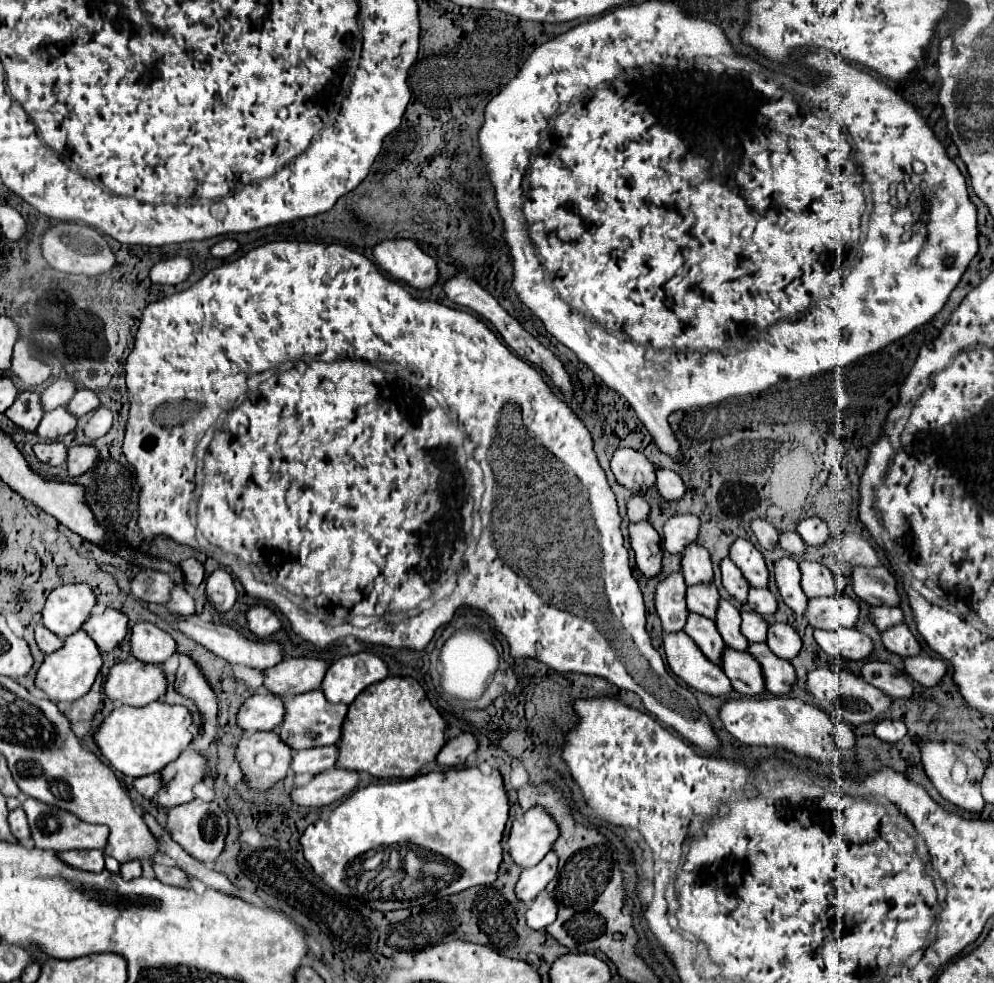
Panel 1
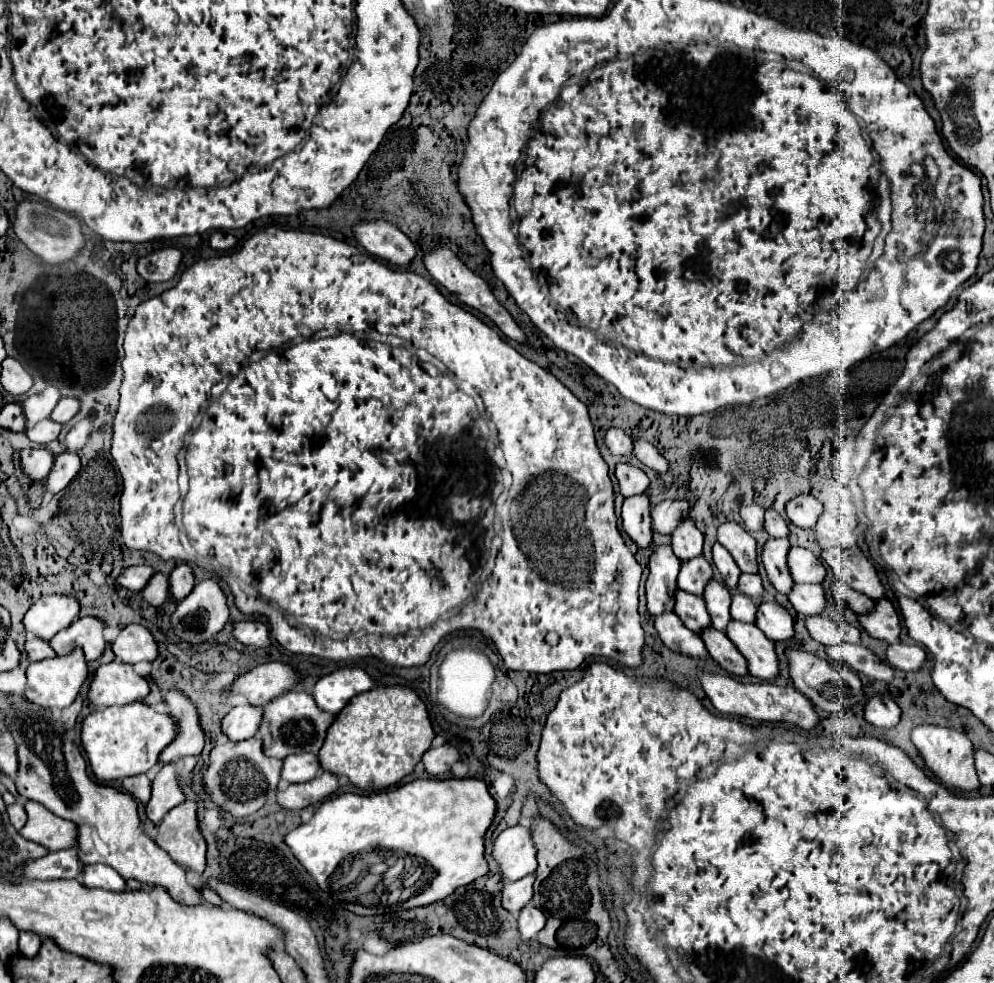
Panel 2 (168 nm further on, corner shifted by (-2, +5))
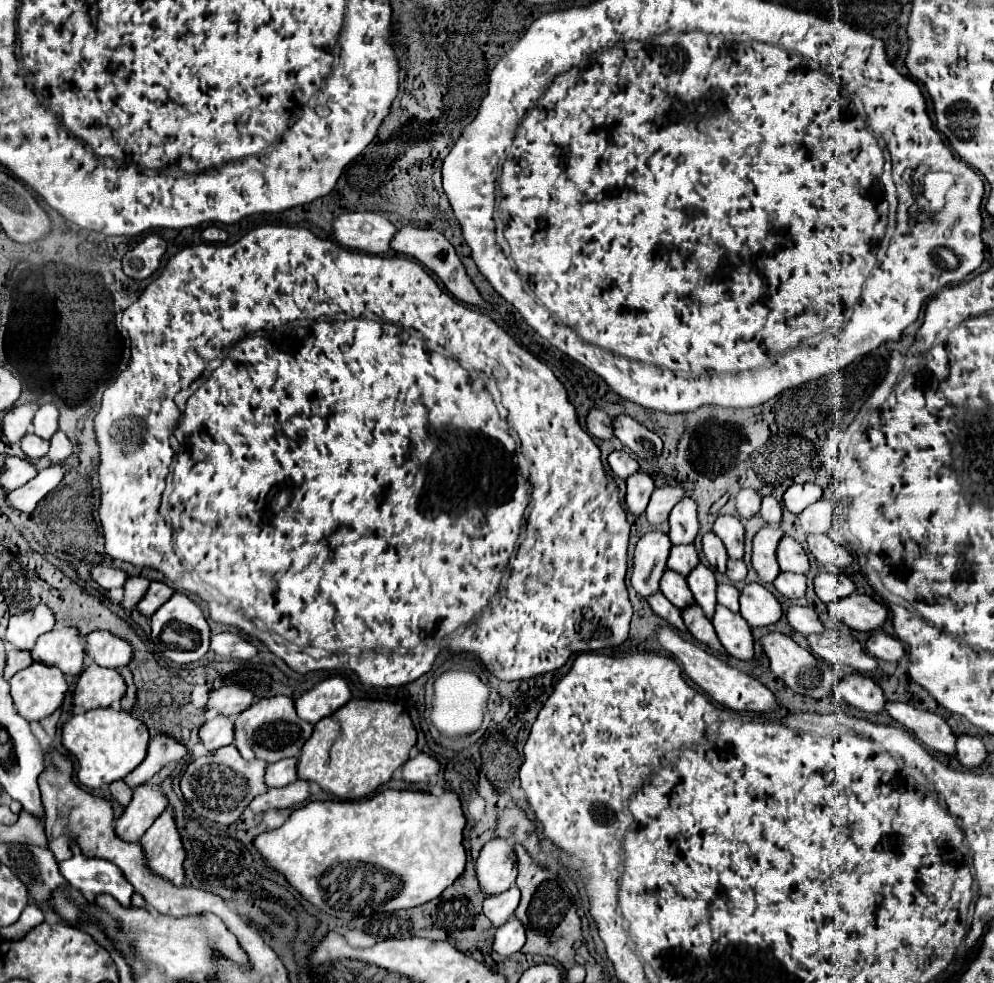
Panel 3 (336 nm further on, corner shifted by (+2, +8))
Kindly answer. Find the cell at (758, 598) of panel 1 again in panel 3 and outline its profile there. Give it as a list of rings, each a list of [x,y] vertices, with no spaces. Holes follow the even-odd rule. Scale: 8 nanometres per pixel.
[[[729,559],[725,575],[729,577],[729,581],[743,581],[747,575],[747,567],[745,567],[743,559]]]

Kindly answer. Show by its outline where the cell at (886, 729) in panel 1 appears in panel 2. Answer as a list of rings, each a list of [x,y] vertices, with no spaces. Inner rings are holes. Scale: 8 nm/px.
[[[871,698],[865,704],[865,720],[877,728],[895,728],[901,722],[901,708],[891,698]]]

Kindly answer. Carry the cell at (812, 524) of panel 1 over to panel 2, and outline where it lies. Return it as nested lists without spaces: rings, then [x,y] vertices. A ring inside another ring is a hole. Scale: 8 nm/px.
[[[801,494],[787,504],[787,518],[799,528],[813,528],[823,514],[823,506],[811,494]]]

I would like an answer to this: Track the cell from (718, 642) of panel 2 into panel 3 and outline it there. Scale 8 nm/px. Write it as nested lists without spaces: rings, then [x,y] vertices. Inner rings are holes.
[[[695,603],[689,605],[687,609],[683,609],[683,611],[681,611],[681,617],[683,617],[685,627],[689,629],[689,633],[691,633],[697,641],[705,643],[705,645],[711,647],[713,651],[723,651],[723,647],[719,645],[719,639],[717,639],[717,635],[715,635],[715,631],[713,631],[711,621],[703,615],[703,611],[699,611],[699,607],[697,607]]]

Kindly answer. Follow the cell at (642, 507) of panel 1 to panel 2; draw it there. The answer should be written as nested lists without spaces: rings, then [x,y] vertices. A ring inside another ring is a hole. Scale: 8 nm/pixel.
[[[621,462],[615,468],[615,478],[619,482],[619,492],[623,498],[631,498],[635,494],[643,494],[649,486],[649,478],[645,476],[643,470],[639,470],[633,464]]]

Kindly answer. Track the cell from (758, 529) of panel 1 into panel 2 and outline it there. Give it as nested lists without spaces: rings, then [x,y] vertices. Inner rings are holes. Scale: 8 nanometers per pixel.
[[[753,504],[753,506],[745,506],[745,508],[741,510],[741,518],[743,518],[743,524],[745,524],[745,528],[749,528],[751,532],[763,530],[765,508],[763,508],[763,506],[759,506],[759,504]]]

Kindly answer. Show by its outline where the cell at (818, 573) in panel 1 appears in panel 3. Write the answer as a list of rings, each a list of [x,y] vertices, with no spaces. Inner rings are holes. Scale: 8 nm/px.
[[[785,535],[779,541],[777,547],[777,561],[781,571],[793,571],[793,573],[807,573],[809,571],[809,559],[803,547],[789,535]]]

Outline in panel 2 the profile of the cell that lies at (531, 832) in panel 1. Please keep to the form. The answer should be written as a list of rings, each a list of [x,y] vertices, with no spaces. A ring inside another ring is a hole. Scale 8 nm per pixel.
[[[517,824],[503,830],[495,840],[493,856],[501,864],[501,874],[505,880],[519,880],[535,872],[537,860],[531,828]]]

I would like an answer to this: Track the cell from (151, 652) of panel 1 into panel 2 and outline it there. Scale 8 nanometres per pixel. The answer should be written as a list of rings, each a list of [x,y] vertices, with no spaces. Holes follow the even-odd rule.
[[[129,624],[121,630],[113,642],[113,652],[119,660],[127,664],[137,664],[141,660],[155,660],[159,656],[157,640],[151,630],[143,624]]]

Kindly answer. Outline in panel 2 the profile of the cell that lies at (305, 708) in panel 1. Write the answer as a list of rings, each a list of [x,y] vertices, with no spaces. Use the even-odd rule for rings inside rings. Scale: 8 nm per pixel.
[[[291,690],[283,696],[277,696],[265,706],[263,722],[259,728],[259,734],[263,738],[263,750],[267,756],[281,760],[289,754],[301,754],[301,752],[317,754],[325,742],[325,734],[331,726],[331,720],[335,720],[335,714],[319,710],[319,706],[315,706],[315,700],[307,692]]]

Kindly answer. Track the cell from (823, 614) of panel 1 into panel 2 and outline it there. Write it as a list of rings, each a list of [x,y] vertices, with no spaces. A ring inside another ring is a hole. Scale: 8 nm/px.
[[[795,584],[789,602],[803,616],[821,616],[827,610],[827,598],[821,584]]]

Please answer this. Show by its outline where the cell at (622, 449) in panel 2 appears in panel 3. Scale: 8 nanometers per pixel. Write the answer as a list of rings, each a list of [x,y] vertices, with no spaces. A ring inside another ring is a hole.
[[[591,409],[587,413],[585,425],[587,425],[589,433],[595,435],[595,437],[599,437],[599,439],[611,439],[613,437],[611,417],[605,411],[601,411],[601,409]]]

